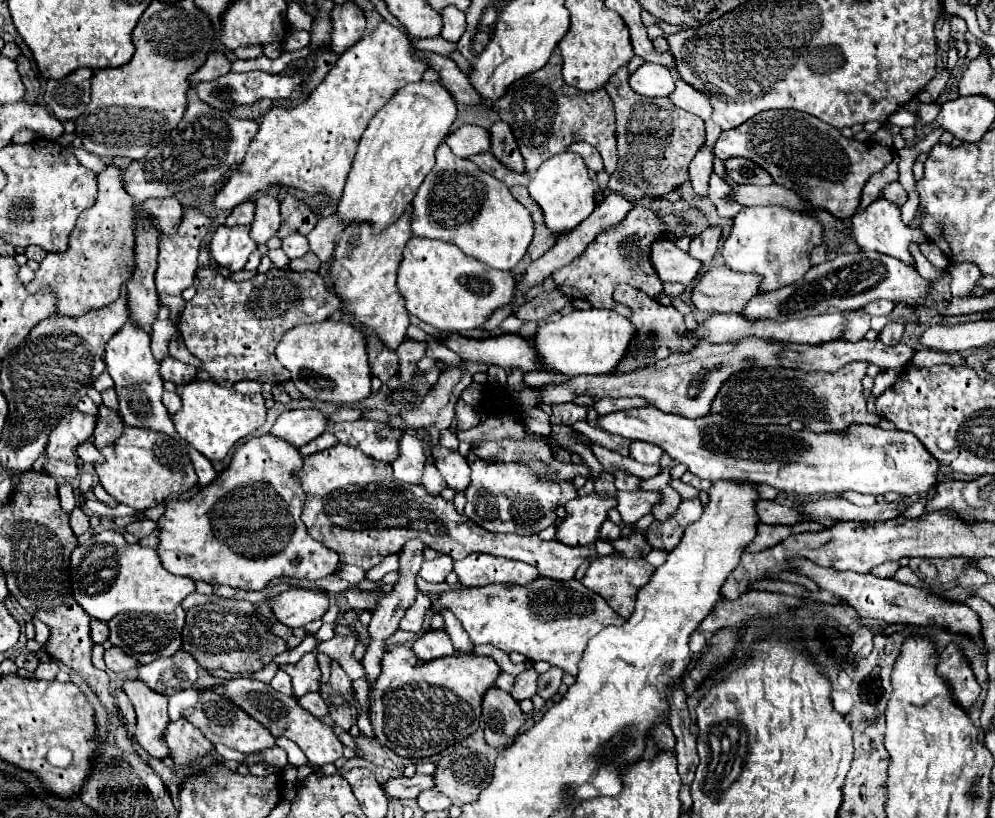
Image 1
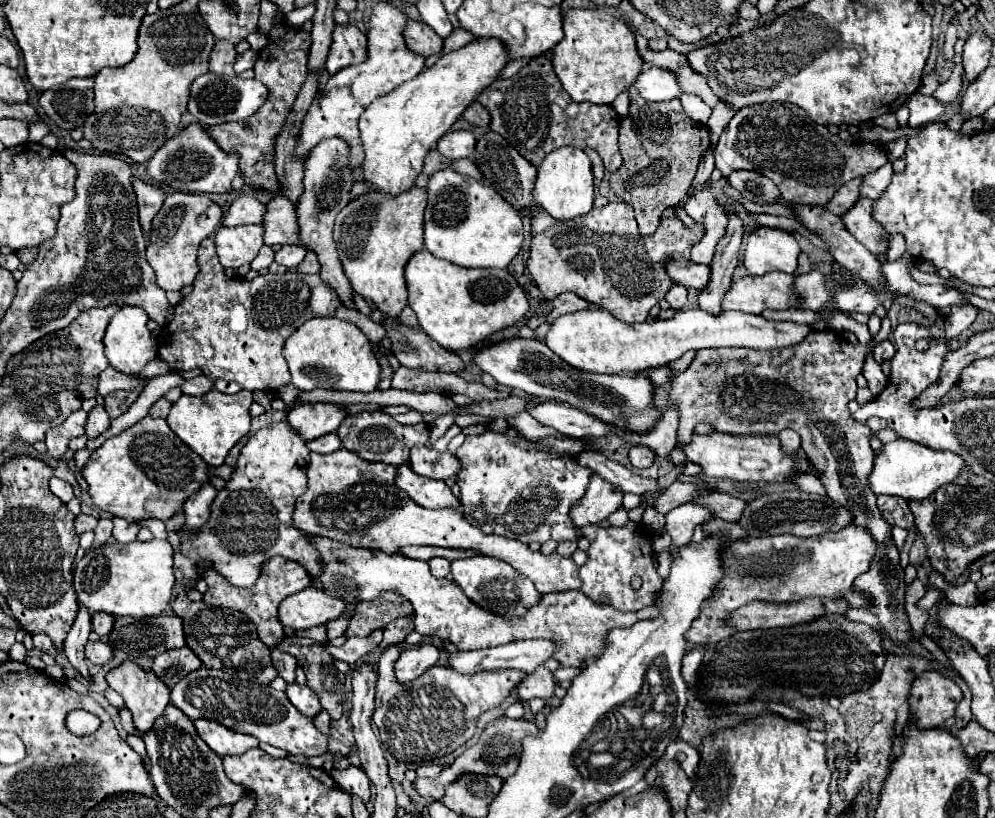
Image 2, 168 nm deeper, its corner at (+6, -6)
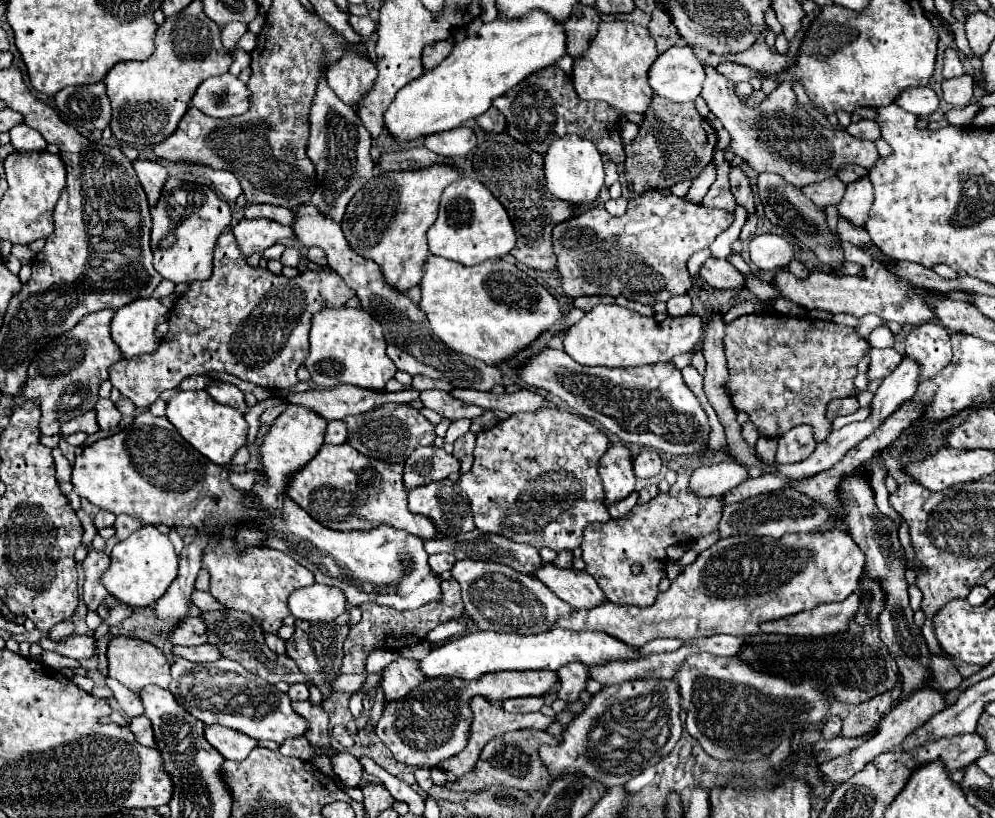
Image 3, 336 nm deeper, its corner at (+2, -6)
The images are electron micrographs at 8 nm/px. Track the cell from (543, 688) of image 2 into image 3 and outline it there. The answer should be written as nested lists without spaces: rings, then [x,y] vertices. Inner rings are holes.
[[[573,662],[563,666],[557,672],[557,698],[565,700],[565,702],[575,702],[579,692],[585,688],[585,680],[587,680],[587,666],[581,662]]]

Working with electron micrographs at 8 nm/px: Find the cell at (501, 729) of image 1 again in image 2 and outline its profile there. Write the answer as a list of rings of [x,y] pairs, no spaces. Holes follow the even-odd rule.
[[[507,716],[497,718],[495,722],[491,722],[485,728],[485,732],[481,734],[479,742],[475,746],[467,748],[461,756],[457,756],[455,762],[449,768],[443,768],[437,778],[417,778],[413,782],[413,786],[415,786],[415,790],[421,796],[429,796],[429,798],[439,800],[445,794],[445,788],[451,782],[455,782],[457,778],[461,778],[463,774],[499,776],[499,778],[505,780],[509,774],[515,774],[515,770],[517,770],[517,762],[519,762],[519,756],[521,756],[521,740],[527,738],[527,736],[537,736],[537,734],[541,734],[541,732],[535,726],[535,722],[529,722],[529,720],[511,720]]]

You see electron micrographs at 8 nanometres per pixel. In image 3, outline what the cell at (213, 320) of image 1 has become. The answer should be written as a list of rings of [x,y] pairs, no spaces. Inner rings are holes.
[[[223,232],[217,238],[213,256],[213,274],[209,280],[193,282],[189,292],[177,298],[169,314],[169,332],[161,340],[161,346],[153,354],[141,358],[119,360],[109,368],[109,382],[123,396],[127,396],[137,408],[149,408],[161,392],[177,388],[179,382],[193,374],[227,372],[241,380],[253,382],[267,390],[283,390],[295,386],[297,368],[303,364],[309,352],[309,324],[313,314],[325,308],[341,308],[353,298],[353,290],[333,270],[305,270],[295,278],[273,276],[267,268],[247,266],[245,256],[237,250],[237,242],[231,232]]]

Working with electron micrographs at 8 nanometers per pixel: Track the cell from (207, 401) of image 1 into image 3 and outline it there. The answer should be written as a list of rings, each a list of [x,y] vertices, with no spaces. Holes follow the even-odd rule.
[[[205,390],[179,392],[177,396],[173,396],[167,402],[167,418],[197,452],[201,452],[219,466],[227,466],[233,454],[247,442],[249,428],[243,414],[233,406],[213,402],[213,398],[209,398]]]

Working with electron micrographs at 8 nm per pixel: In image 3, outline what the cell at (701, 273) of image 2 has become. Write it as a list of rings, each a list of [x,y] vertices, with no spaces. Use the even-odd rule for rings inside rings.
[[[709,258],[701,266],[701,280],[711,288],[743,288],[743,276],[729,260]]]

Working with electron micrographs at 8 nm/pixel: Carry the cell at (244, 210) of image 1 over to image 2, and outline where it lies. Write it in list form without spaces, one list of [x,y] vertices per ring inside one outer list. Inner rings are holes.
[[[239,196],[229,212],[223,216],[223,226],[241,226],[241,224],[261,224],[265,216],[265,204],[253,196]]]

